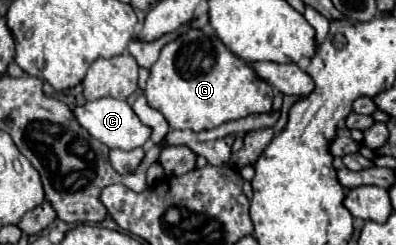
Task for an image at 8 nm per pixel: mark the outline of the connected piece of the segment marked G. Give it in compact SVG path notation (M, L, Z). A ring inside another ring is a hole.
M188 29L162 47L158 61L150 67L144 95L148 105L166 117L170 129L204 131L250 113L270 111L274 89L246 61L230 53L218 37Z

